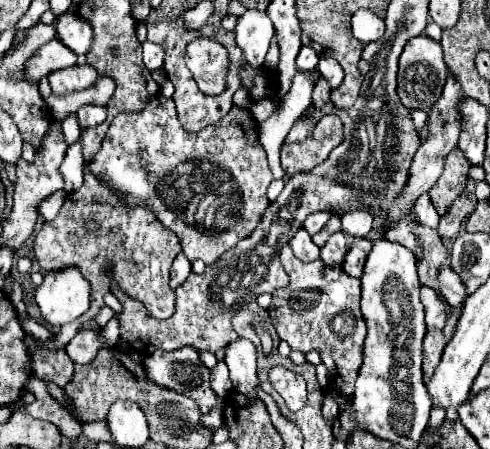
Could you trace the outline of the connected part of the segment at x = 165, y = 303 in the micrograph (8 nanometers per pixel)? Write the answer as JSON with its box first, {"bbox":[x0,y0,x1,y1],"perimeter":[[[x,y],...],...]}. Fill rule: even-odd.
{"bbox":[25,172,182,354],"perimeter":[[[85,172],[84,184],[80,186],[80,190],[74,190],[66,196],[58,216],[52,222],[44,222],[42,230],[34,238],[34,256],[36,256],[38,266],[42,266],[44,272],[76,266],[82,272],[82,276],[90,282],[92,292],[90,292],[90,310],[82,314],[80,318],[76,318],[76,322],[70,322],[68,326],[64,326],[58,334],[54,334],[52,340],[38,340],[27,335],[25,344],[30,354],[36,348],[62,350],[74,338],[74,334],[82,328],[82,324],[92,320],[98,314],[98,310],[104,306],[102,302],[104,294],[110,292],[106,266],[114,268],[114,278],[122,286],[122,290],[130,298],[140,300],[152,318],[164,320],[174,312],[176,294],[174,290],[170,290],[168,282],[170,282],[172,260],[182,252],[180,240],[174,234],[170,234],[170,230],[164,228],[148,208],[114,204],[104,210],[104,194],[118,194],[118,192],[108,188],[106,182],[98,180],[94,174]],[[86,218],[94,218],[100,224],[98,234],[84,234]],[[126,238],[130,238],[132,246],[126,246],[128,244]]]}

